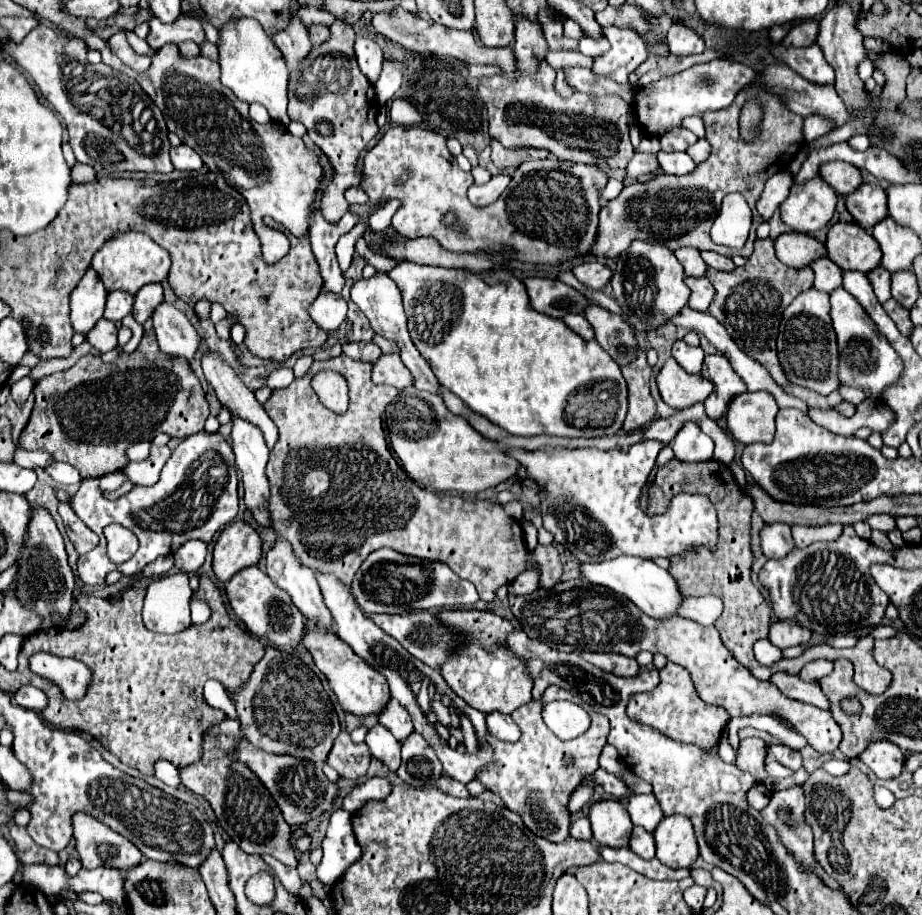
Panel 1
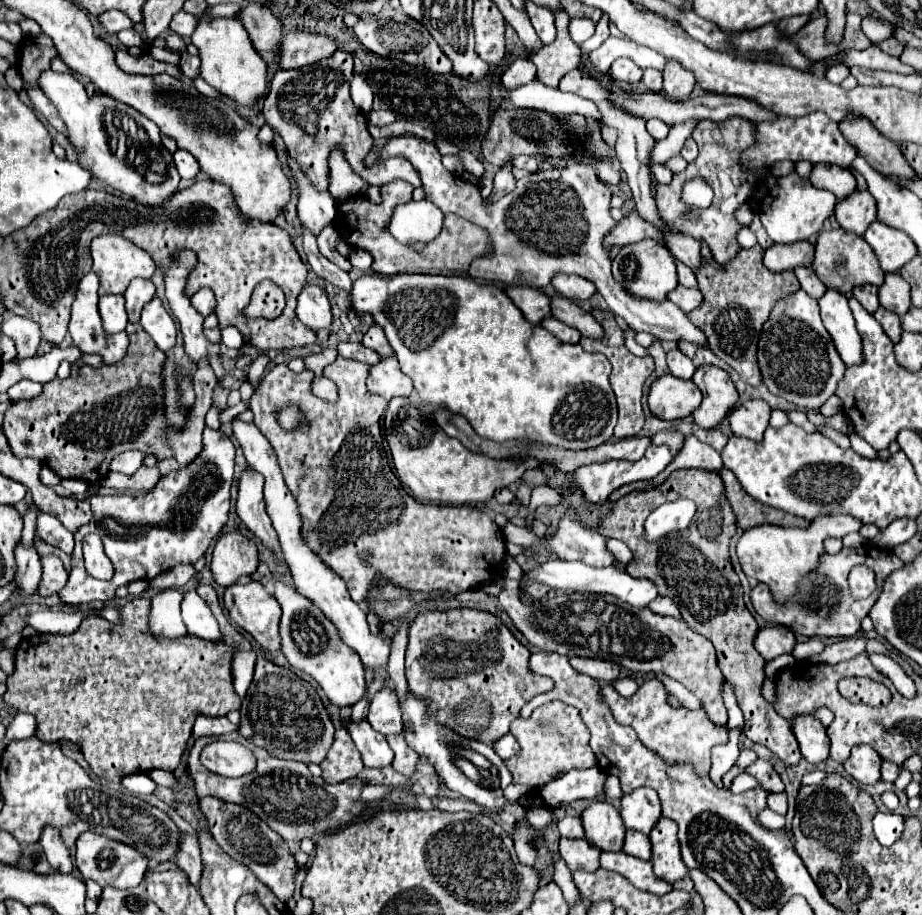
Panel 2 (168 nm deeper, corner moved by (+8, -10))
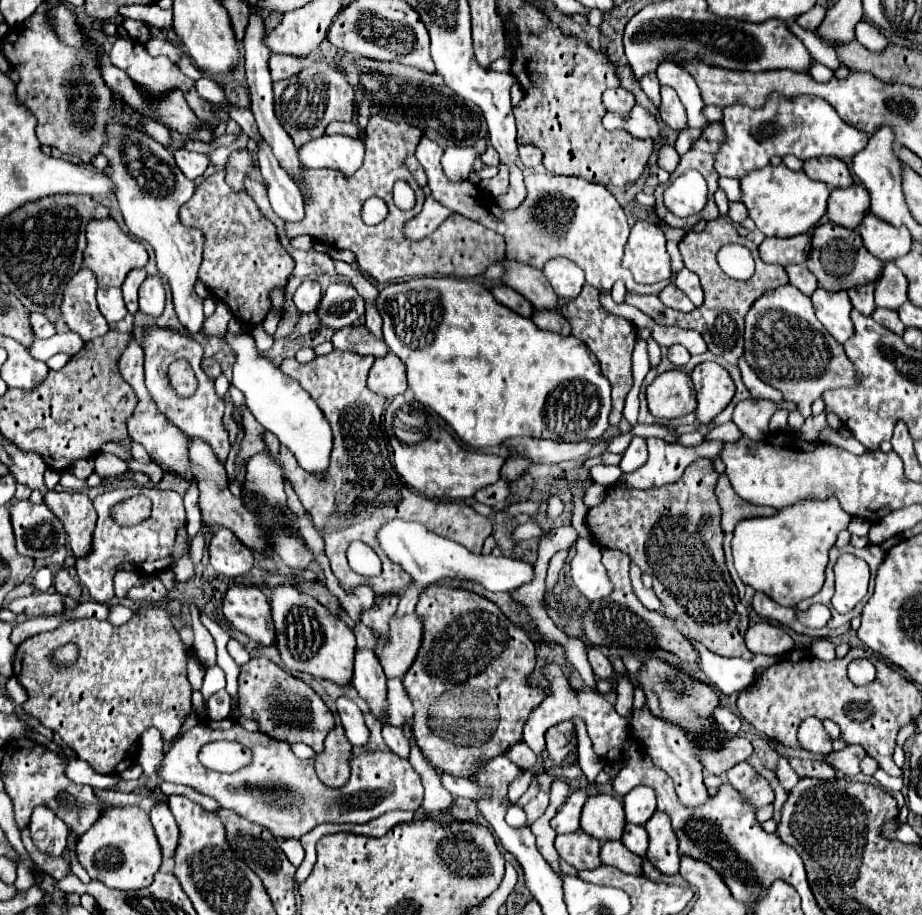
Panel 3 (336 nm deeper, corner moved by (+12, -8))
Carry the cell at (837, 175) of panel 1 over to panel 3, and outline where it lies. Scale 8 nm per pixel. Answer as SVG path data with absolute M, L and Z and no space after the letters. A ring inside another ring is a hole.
M812 158L804 162L804 172L808 178L828 184L830 190L834 188L848 188L852 184L852 176L848 166L842 160L834 158Z

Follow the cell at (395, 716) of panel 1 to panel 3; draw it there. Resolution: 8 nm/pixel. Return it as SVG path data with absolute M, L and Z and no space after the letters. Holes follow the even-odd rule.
M356 650L352 686L358 690L360 698L366 700L372 716L382 724L386 724L388 718L386 674L372 650Z

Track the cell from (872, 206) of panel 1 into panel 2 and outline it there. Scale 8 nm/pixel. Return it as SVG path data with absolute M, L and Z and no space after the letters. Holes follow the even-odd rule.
M856 190L854 194L836 202L834 216L844 230L862 236L866 232L866 228L876 220L874 196L870 192Z

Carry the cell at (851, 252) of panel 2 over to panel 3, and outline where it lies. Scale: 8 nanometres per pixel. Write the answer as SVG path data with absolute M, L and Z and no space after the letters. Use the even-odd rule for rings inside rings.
M832 222L816 226L814 236L812 236L812 250L808 254L806 264L808 264L808 270L818 278L818 286L826 288L826 290L834 290L834 292L874 282L874 280L878 280L878 276L884 268L884 264L880 260L874 260L874 256L870 256L870 252L866 252L858 232L846 230Z

